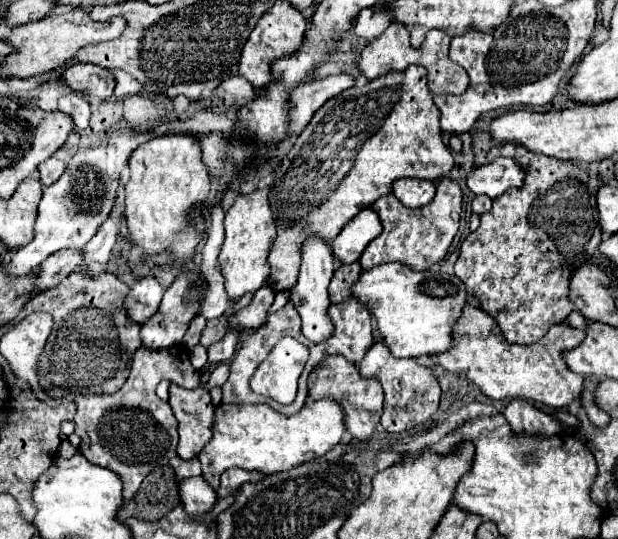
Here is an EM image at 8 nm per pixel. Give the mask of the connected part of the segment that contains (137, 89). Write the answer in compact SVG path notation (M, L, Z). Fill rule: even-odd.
M108 69L108 71L116 79L114 95L116 95L117 98L122 98L124 96L133 94L149 94L144 85L139 83L136 79L131 77L126 72L119 69Z

